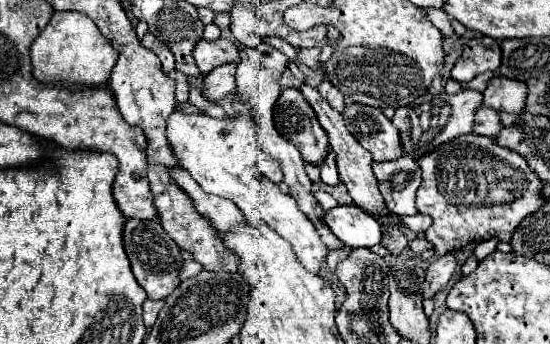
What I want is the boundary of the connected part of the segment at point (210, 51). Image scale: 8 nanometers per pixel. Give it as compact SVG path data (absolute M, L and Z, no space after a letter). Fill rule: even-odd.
M216 39L216 41L200 41L194 47L194 59L202 75L208 75L214 67L224 63L238 63L240 53L238 47L230 39Z

